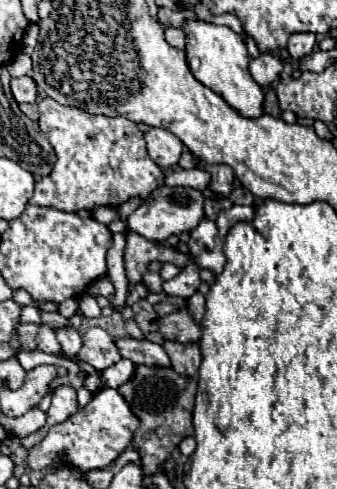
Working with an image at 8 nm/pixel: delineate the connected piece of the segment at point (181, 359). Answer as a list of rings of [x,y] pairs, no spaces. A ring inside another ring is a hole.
[[[164,341],[162,347],[166,349],[170,361],[172,361],[172,369],[180,375],[188,375],[192,377],[202,363],[202,351],[198,343],[174,343],[174,341]]]

